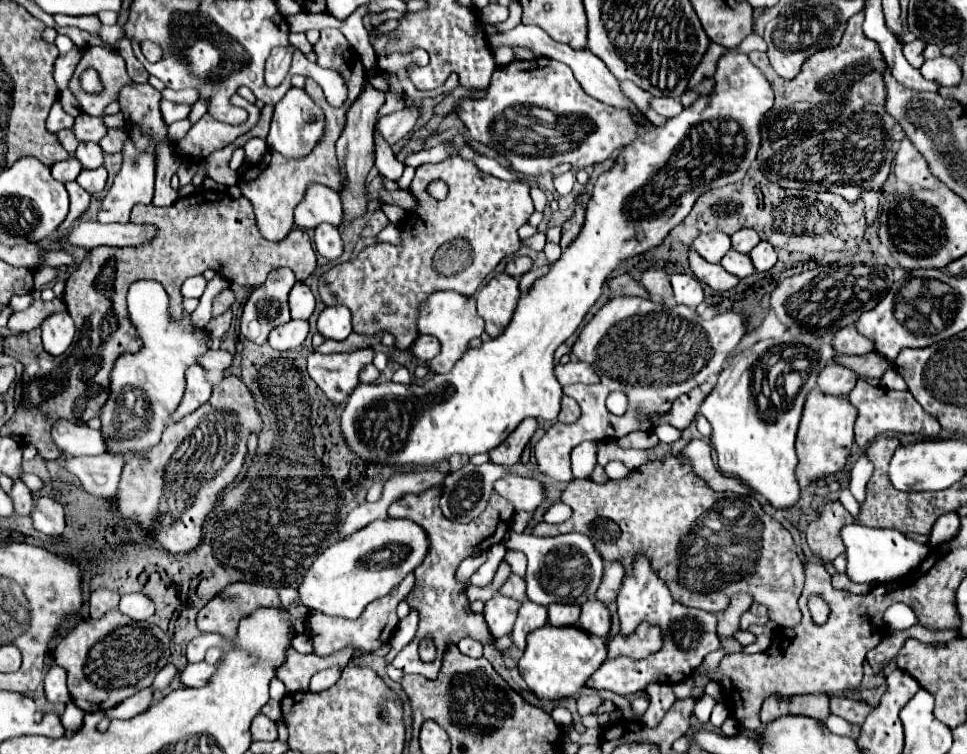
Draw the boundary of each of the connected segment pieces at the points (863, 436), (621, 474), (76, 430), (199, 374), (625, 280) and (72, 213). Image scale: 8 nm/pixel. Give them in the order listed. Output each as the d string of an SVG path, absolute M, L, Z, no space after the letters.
M858 379L856 387L850 391L850 403L858 409L856 419L856 445L866 447L876 435L892 431L892 433L922 433L926 437L936 437L940 431L940 423L934 415L926 413L920 403L908 391L890 391L886 387L872 387L864 379Z
M610 461L604 469L610 479L626 479L632 473L632 469L628 469L622 461Z
M64 419L54 423L52 439L66 455L102 455L108 451L100 429L90 429L88 425L72 425Z
M200 365L188 367L188 371L186 371L186 391L184 391L184 397L182 397L180 405L178 405L178 409L172 413L174 421L178 421L184 415L196 411L200 405L204 405L210 399L212 387L206 381L204 373L206 371Z
M620 275L620 277L614 277L608 281L608 293L610 297L616 297L616 295L636 295L636 297L644 297L644 299L652 299L652 301L660 301L656 297L652 297L644 287L642 283L638 283L636 279L632 279L630 275Z
M76 181L66 183L66 191L70 195L70 211L68 211L66 219L58 227L60 233L66 233L70 229L70 225L88 209L88 203L90 203L90 193L86 193Z

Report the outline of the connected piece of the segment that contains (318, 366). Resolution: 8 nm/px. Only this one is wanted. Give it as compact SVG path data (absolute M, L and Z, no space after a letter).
M358 349L352 353L312 353L306 359L306 369L312 381L326 393L326 397L340 405L358 385L358 371L372 363L372 349Z

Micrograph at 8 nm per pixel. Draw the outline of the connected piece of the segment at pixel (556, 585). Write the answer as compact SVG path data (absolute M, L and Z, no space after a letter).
M512 529L504 535L506 549L522 551L528 559L526 569L526 585L528 585L528 599L538 605L550 603L576 603L584 605L588 599L594 597L596 587L600 585L604 561L594 547L594 541L582 533L566 533L556 537L536 537L530 533L514 533Z

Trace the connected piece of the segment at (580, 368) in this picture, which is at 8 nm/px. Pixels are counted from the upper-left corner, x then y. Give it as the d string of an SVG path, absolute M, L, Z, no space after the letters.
M570 361L568 365L556 365L556 377L560 385L570 385L570 383L598 383L600 377L596 375L594 367L584 363L584 361Z

